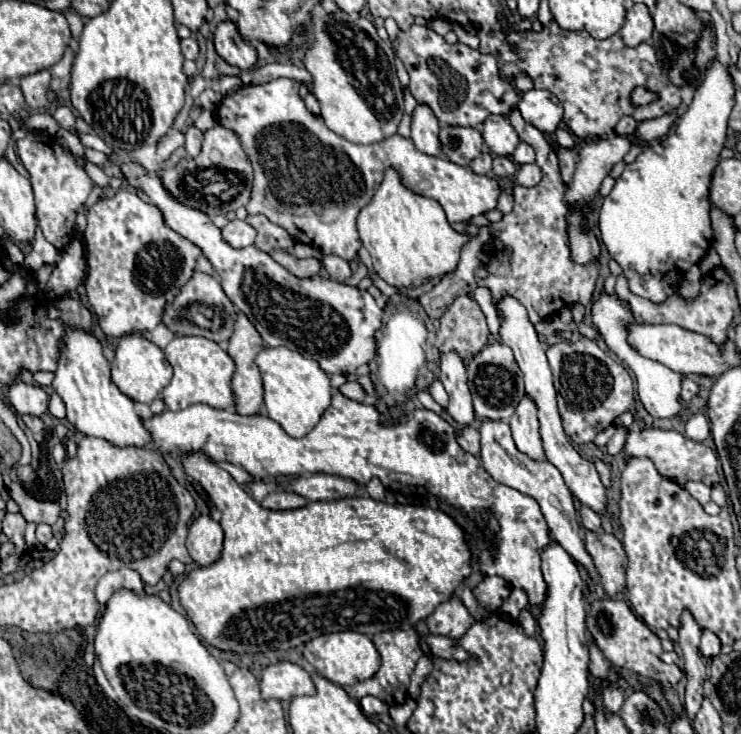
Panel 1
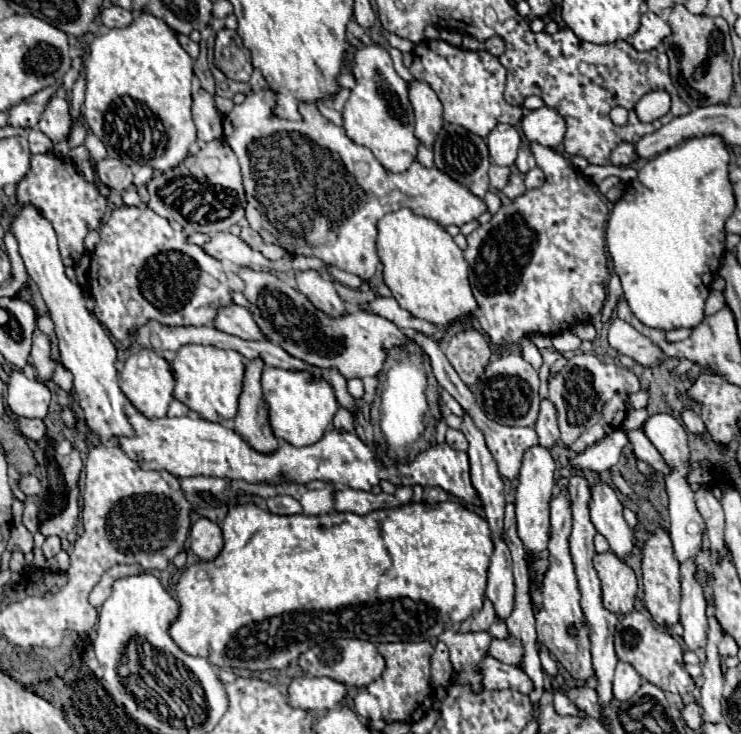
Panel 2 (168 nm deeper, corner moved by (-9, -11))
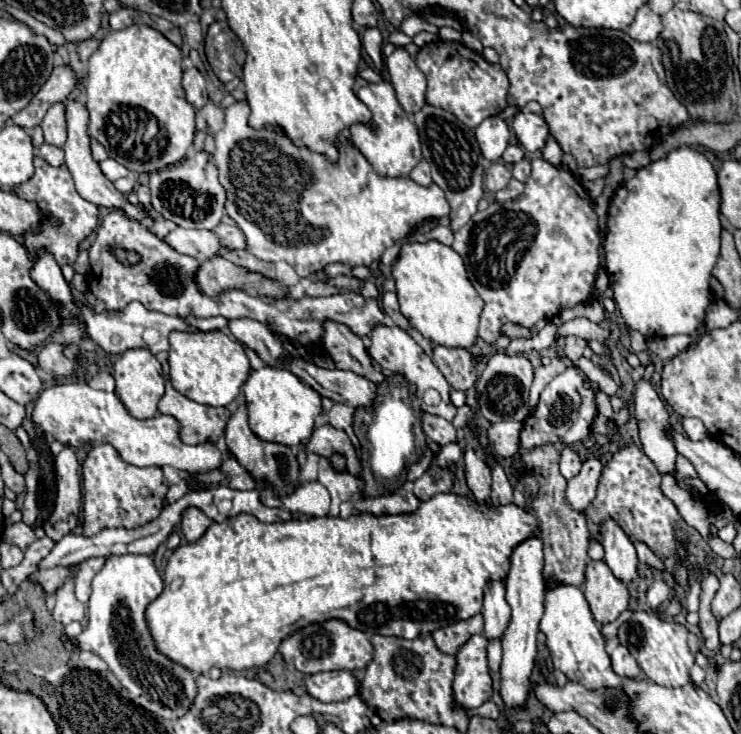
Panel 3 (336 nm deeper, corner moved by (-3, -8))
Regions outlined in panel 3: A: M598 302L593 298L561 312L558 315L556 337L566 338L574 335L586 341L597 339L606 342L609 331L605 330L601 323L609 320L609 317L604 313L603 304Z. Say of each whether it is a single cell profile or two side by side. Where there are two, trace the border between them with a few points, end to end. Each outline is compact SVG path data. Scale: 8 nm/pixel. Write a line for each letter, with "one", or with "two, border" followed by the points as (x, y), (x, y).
A: two, border (559, 321), (574, 317), (584, 317), (600, 324)

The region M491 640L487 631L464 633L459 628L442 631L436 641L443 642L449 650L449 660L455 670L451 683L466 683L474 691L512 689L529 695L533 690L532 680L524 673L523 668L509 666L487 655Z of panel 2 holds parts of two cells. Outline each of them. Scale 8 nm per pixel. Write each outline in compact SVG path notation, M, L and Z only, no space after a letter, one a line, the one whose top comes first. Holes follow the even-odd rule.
M447 628L436 641L443 642L449 650L449 660L455 670L451 683L466 683L472 690L483 689L477 664L488 653L492 637L487 631L462 632Z
M486 655L477 664L483 689L502 690L512 689L529 695L533 690L532 680L521 667L509 666L492 656Z

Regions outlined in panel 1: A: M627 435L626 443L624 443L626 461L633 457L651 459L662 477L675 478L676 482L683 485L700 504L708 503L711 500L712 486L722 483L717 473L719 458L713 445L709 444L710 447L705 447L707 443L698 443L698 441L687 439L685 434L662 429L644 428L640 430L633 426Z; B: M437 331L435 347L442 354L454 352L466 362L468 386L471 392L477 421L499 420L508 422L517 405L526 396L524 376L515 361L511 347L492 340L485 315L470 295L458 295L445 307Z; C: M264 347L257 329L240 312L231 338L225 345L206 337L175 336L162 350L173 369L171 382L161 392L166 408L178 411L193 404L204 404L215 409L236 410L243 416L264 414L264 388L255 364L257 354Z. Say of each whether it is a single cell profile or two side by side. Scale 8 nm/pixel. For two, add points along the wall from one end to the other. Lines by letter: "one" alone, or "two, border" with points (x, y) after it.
A: two, border (683, 485), (688, 480), (701, 480), (711, 486)
B: two, border (490, 338), (487, 344), (466, 362)
C: two, border (225, 345), (224, 347), (235, 366), (230, 383), (234, 399), (234, 409)

